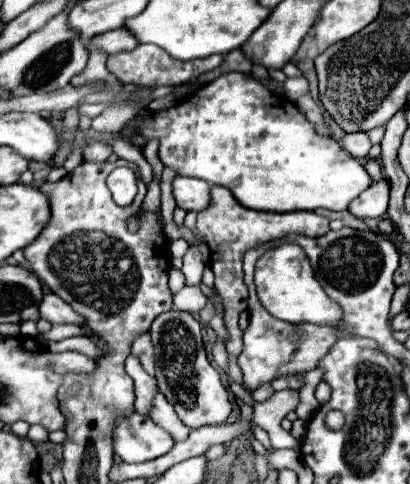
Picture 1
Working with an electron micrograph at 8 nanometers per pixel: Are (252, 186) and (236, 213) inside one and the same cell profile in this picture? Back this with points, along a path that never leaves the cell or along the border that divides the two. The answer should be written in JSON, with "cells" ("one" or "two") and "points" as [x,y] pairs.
{"cells":"two","points":[[211,185],[217,184],[228,188],[240,204],[252,210],[277,213],[293,211],[316,212]]}

